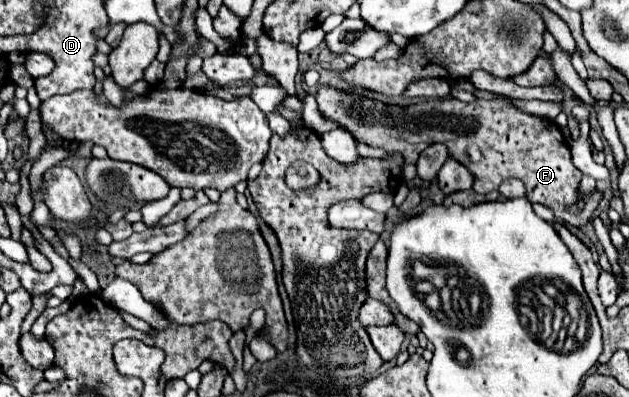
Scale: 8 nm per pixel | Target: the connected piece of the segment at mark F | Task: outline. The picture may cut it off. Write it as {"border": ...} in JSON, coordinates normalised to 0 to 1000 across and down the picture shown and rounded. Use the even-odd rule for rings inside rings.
{"border":[[[510,219],[504,234],[504,259],[507,280],[517,295],[536,305],[564,350],[606,370],[615,385],[634,380],[644,395],[644,411],[663,411],[666,385],[676,370],[688,360],[707,360],[714,390],[720,390],[730,411],[742,416],[742,426],[749,426],[749,436],[755,441],[752,476],[758,486],[777,486],[784,476],[793,476],[797,456],[822,446],[835,461],[838,501],[844,511],[863,511],[876,521],[886,552],[901,557],[914,572],[924,572],[940,557],[943,531],[949,526],[949,511],[955,501],[955,486],[946,481],[943,491],[933,491],[927,501],[930,516],[921,537],[905,531],[905,521],[921,506],[917,471],[927,436],[911,416],[898,340],[879,305],[838,290],[800,249],[758,249],[755,259],[736,259],[730,249],[711,244],[672,254],[653,270],[631,270],[555,239],[529,219]],[[749,365],[762,370],[762,406],[752,406],[746,395],[742,370]]]}

